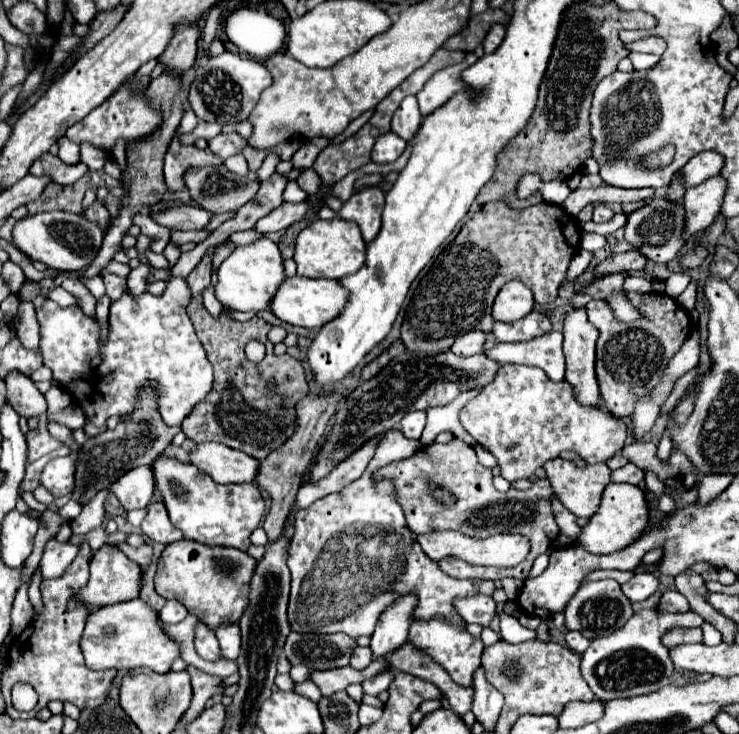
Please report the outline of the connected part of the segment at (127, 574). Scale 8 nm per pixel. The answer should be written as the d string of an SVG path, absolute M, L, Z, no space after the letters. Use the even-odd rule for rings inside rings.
M104 544L102 548L98 548L92 556L90 562L90 580L86 584L86 588L82 588L76 598L70 602L70 608L74 608L78 602L84 602L88 606L108 606L108 604L116 604L116 602L124 602L124 600L134 600L138 598L142 588L142 576L140 576L140 568L138 564L134 564L132 560L126 558L126 554L112 544Z

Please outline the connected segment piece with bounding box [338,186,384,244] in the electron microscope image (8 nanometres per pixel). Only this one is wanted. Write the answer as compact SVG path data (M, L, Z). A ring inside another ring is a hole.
M370 186L352 194L352 198L346 200L344 206L340 208L338 216L342 220L356 222L360 226L364 242L370 244L380 232L382 210L384 210L384 192L378 186Z

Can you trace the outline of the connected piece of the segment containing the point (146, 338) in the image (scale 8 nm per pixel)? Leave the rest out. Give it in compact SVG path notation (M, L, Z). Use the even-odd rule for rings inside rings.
M184 278L168 280L162 296L146 292L132 298L126 292L110 306L110 336L106 346L98 344L98 322L90 320L78 306L62 308L48 298L36 308L44 364L52 370L62 388L80 392L80 384L83 386L81 392L86 395L76 392L72 398L86 412L84 430L90 436L104 430L106 418L132 412L137 407L139 391L145 385L150 384L157 390L160 414L168 426L180 426L188 412L208 396L212 388L212 368L186 314L188 302L190 290Z

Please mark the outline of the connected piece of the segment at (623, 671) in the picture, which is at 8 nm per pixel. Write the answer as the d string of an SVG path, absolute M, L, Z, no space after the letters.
M646 608L636 612L620 630L610 636L596 638L590 642L588 650L582 654L582 676L594 692L596 700L614 700L614 698L630 698L640 694L656 692L658 688L670 684L674 674L674 664L670 660L668 648L662 644L662 636L670 628L690 628L702 626L704 620L688 610L688 612L658 612L656 608Z

